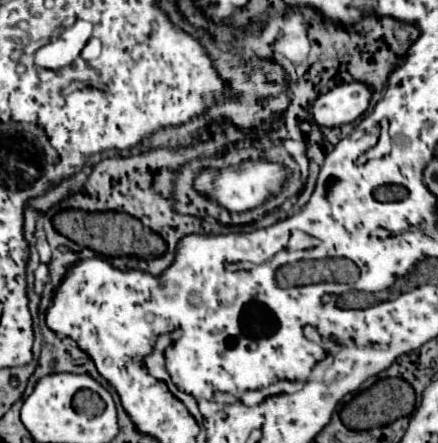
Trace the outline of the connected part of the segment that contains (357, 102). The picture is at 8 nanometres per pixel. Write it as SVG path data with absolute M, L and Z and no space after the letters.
M351 82L339 84L329 92L317 96L309 102L307 112L311 114L311 122L321 128L333 128L341 124L349 124L357 120L369 106L371 90L367 84Z

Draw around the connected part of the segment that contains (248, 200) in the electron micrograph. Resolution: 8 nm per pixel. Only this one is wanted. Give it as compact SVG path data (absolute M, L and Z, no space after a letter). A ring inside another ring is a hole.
M255 160L255 162L243 162L237 168L227 168L221 172L205 170L195 180L195 190L203 192L205 196L217 200L223 208L231 212L245 212L259 204L263 204L271 194L275 194L281 186L281 182L287 178L287 168L281 168L277 164L271 164L267 160Z

